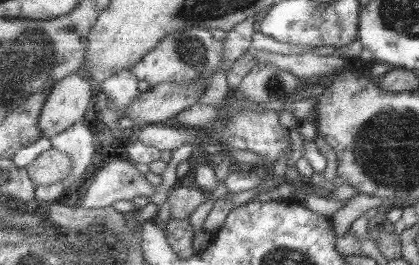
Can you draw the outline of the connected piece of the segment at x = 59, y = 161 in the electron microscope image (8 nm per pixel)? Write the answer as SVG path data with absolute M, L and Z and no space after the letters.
M51 148L42 152L26 169L36 187L42 187L64 180L70 174L71 162L64 153Z

